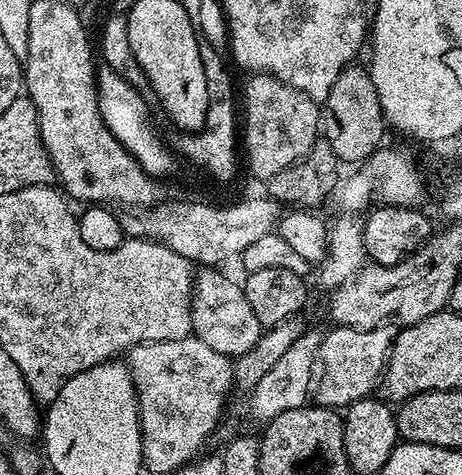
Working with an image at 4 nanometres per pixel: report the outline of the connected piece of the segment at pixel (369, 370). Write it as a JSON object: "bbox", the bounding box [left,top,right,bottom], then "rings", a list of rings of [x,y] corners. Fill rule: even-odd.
{"bbox":[314,326,394,410],"rings":[[[332,326],[329,329],[328,333],[326,331],[323,333],[320,341],[318,360],[322,367],[318,372],[318,387],[314,392],[314,400],[322,408],[344,410],[350,404],[356,403],[364,397],[371,397],[377,389],[384,374],[384,367],[388,364],[388,353],[392,351],[394,332],[388,326],[383,328],[341,328]]]}

